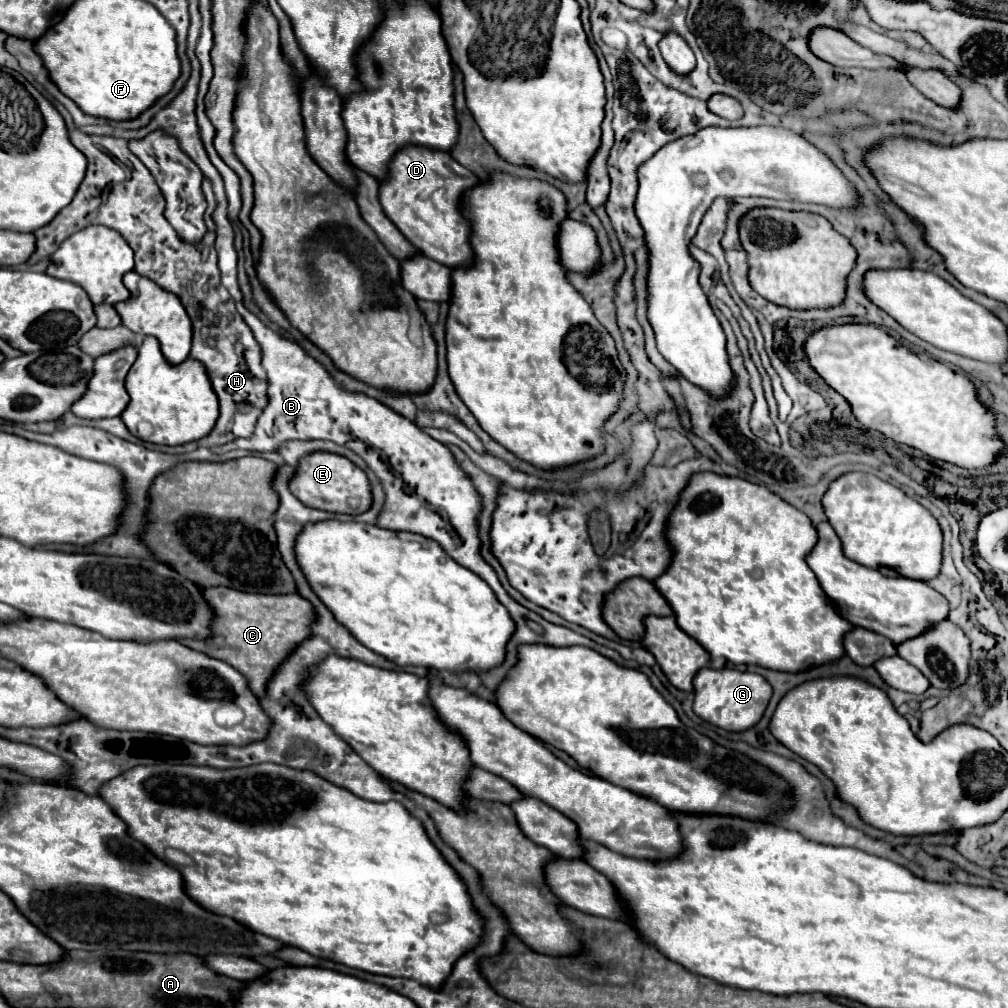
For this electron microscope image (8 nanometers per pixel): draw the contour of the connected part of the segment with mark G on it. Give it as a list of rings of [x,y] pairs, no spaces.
[[[704,668],[694,678],[694,694],[696,694],[694,712],[702,720],[728,732],[744,732],[762,718],[768,700],[772,696],[772,688],[760,674],[740,672],[732,668],[724,668],[724,670]]]

